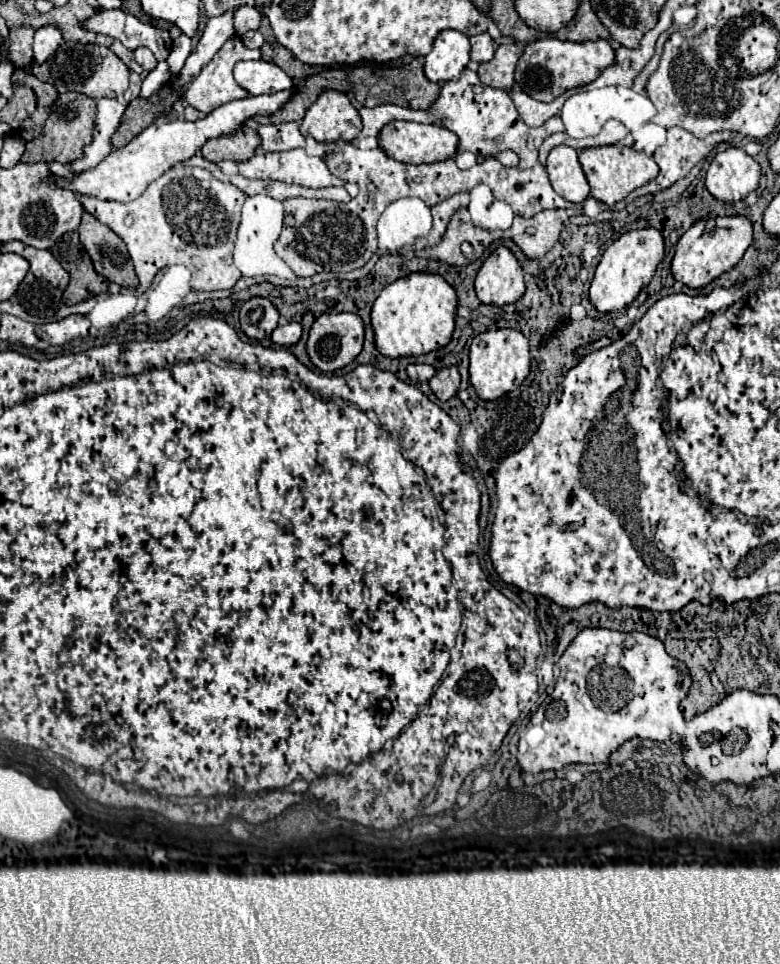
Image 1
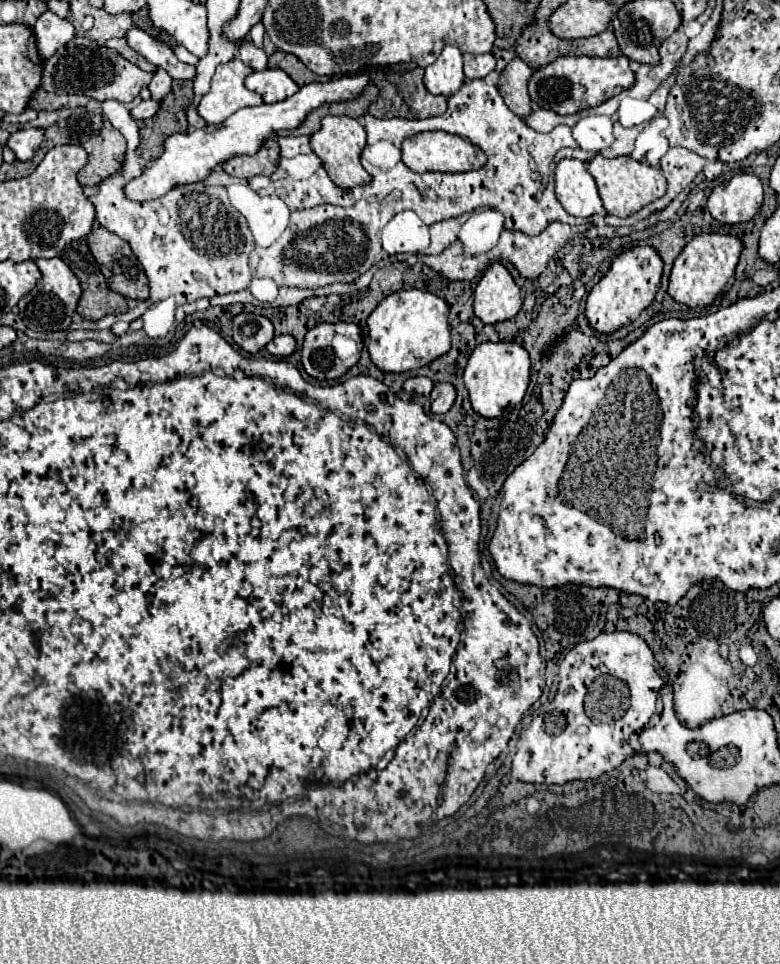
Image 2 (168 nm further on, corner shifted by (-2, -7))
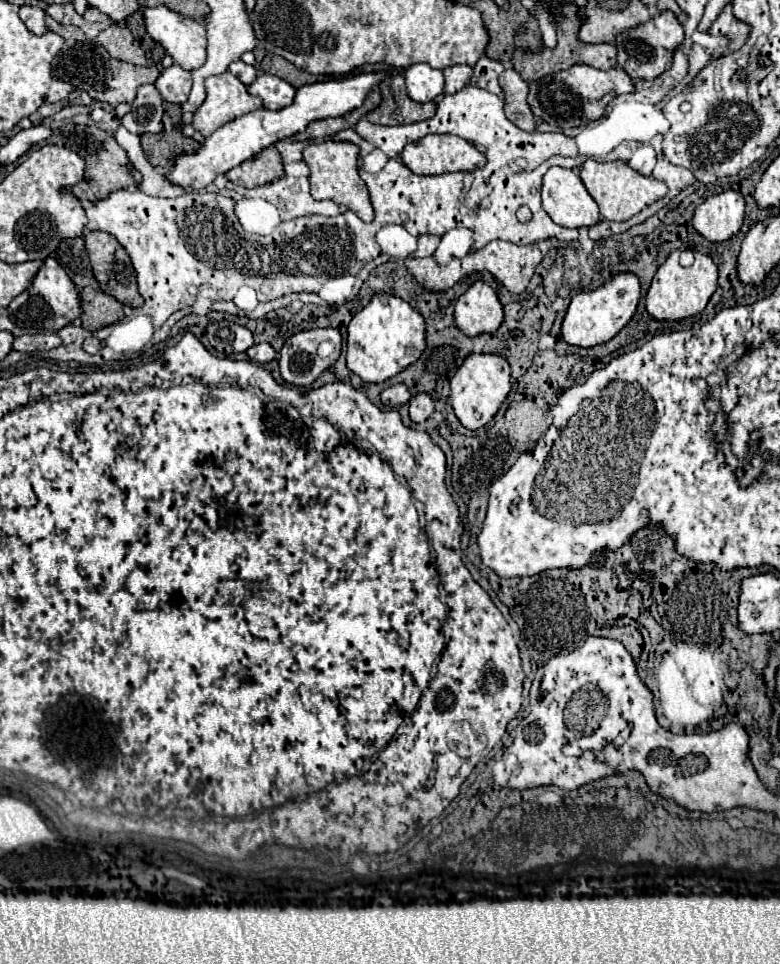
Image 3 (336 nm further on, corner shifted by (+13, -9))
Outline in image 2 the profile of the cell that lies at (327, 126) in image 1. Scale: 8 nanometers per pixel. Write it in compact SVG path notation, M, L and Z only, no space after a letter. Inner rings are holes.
M326 115L322 119L320 131L316 131L310 137L312 151L322 159L322 165L324 165L324 169L328 169L328 175L342 189L352 189L352 187L358 187L358 185L364 185L370 181L370 175L360 165L360 153L362 153L364 145L366 145L364 127L348 115L340 115L340 117L338 115Z

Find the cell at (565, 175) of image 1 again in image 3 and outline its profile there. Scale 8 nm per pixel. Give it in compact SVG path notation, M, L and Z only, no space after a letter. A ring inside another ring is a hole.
M551 167L543 177L543 209L561 227L593 227L601 221L595 199L573 169Z

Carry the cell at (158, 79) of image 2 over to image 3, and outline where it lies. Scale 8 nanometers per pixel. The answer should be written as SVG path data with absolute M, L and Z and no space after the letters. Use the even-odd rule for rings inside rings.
M143 85L131 103L131 113L121 119L121 125L133 135L163 131L163 99L155 85Z

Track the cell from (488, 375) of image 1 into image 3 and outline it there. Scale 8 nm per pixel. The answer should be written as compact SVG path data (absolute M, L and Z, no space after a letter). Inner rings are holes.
M485 353L469 355L469 359L465 359L465 363L451 379L451 405L463 427L479 429L493 419L493 415L507 399L509 389L511 389L511 373L507 359L499 355L485 355Z

